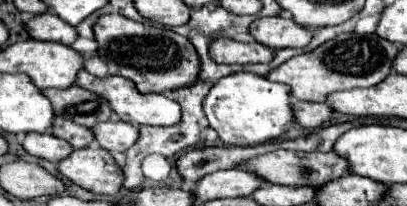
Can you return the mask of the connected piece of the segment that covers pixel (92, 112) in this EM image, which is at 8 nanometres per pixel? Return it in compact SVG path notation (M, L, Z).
M71 86L65 90L49 88L43 90L43 94L53 100L53 110L57 116L69 118L87 128L93 128L113 116L113 110L103 96L93 94L81 86Z

